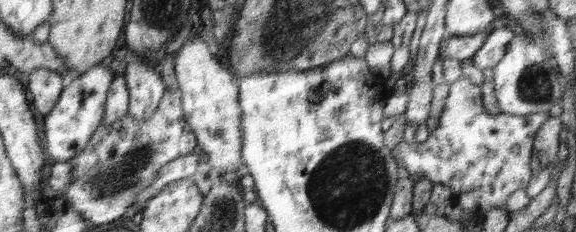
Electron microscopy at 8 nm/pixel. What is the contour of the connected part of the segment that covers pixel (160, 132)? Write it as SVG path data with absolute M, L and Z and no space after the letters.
M165 88L164 92L157 109L147 121L135 121L127 111L111 125L101 122L83 150L68 160L73 179L64 191L74 211L83 214L85 202L89 204L91 200L113 196L123 198L125 194L131 194L127 202L129 208L129 204L135 202L135 196L155 182L162 166L193 151L197 139L181 108L181 91Z

